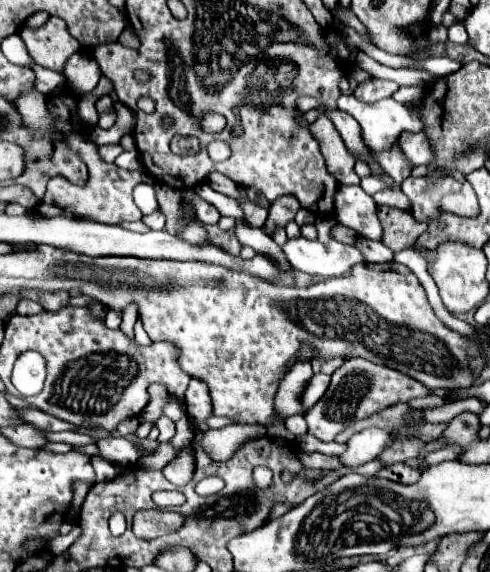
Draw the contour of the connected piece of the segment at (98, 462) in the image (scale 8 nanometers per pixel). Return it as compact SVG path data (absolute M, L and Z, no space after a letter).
M93 457L93 469L97 471L95 481L107 481L107 479L113 479L117 475L117 467L101 457Z

